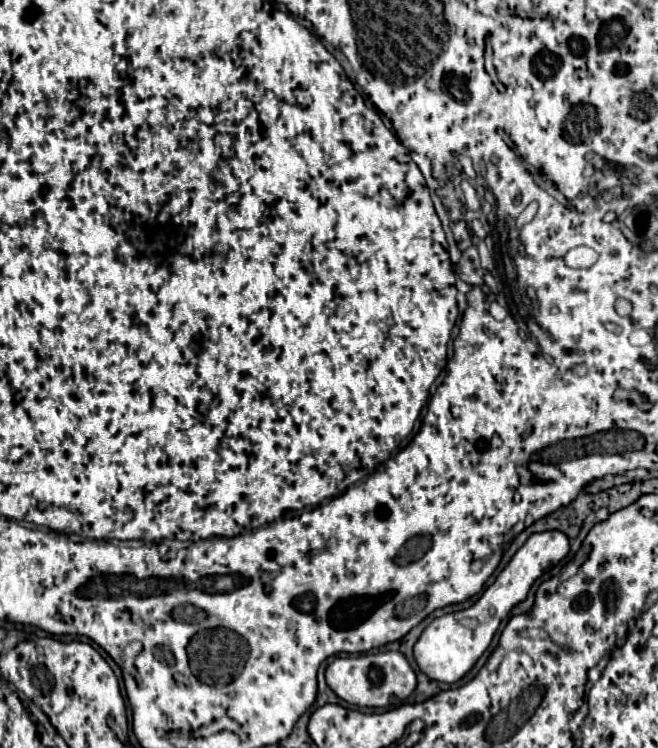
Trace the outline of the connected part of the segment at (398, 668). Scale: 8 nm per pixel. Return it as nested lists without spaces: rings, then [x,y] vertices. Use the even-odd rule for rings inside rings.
[[[379,652],[379,654],[335,658],[327,666],[325,678],[327,678],[329,688],[341,700],[355,706],[369,706],[369,708],[387,708],[393,702],[405,700],[417,686],[415,672],[401,652]]]

